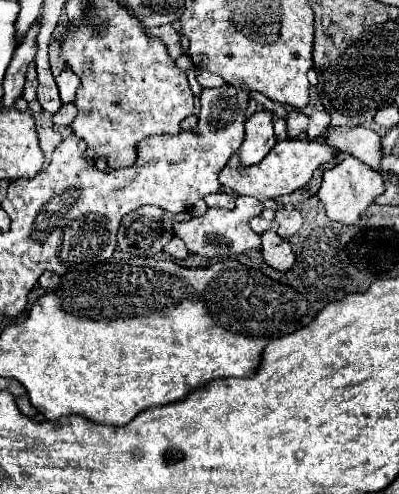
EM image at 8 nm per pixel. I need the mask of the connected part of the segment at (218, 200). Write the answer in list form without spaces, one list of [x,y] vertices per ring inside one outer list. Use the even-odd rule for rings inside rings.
[[[218,191],[214,195],[206,195],[204,197],[208,207],[222,207],[222,209],[234,209],[234,197],[230,197],[224,191]]]

